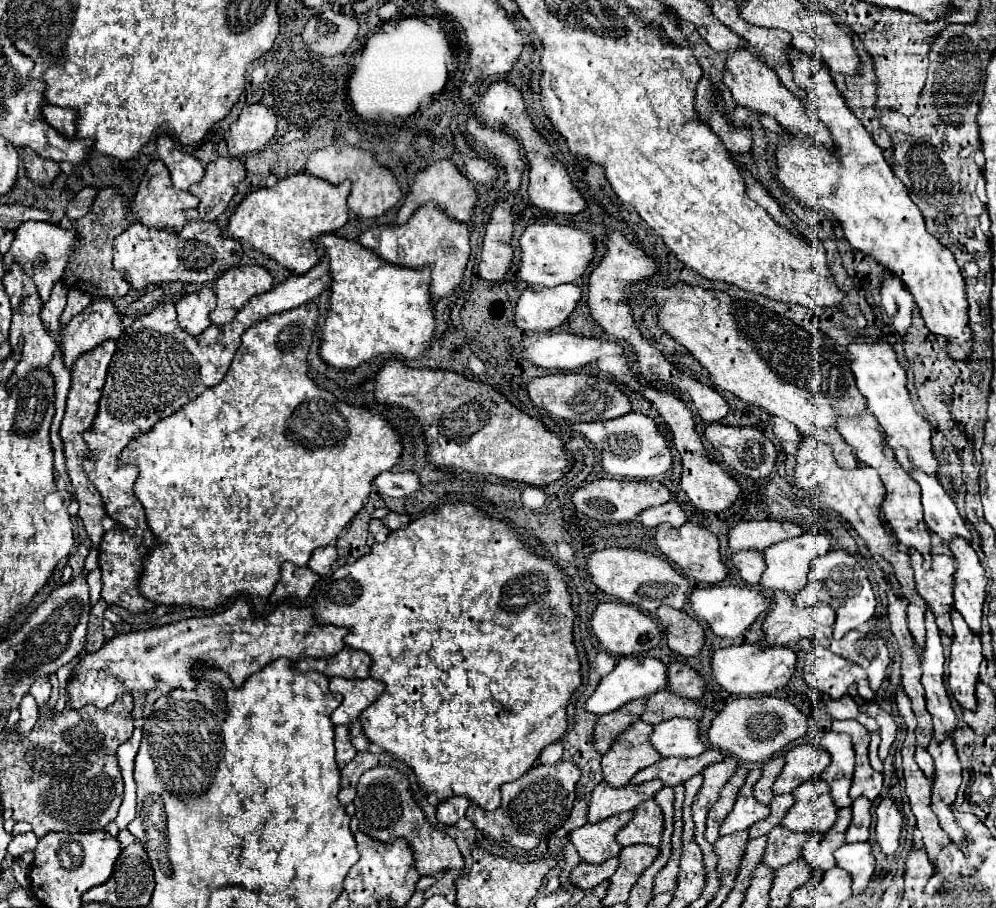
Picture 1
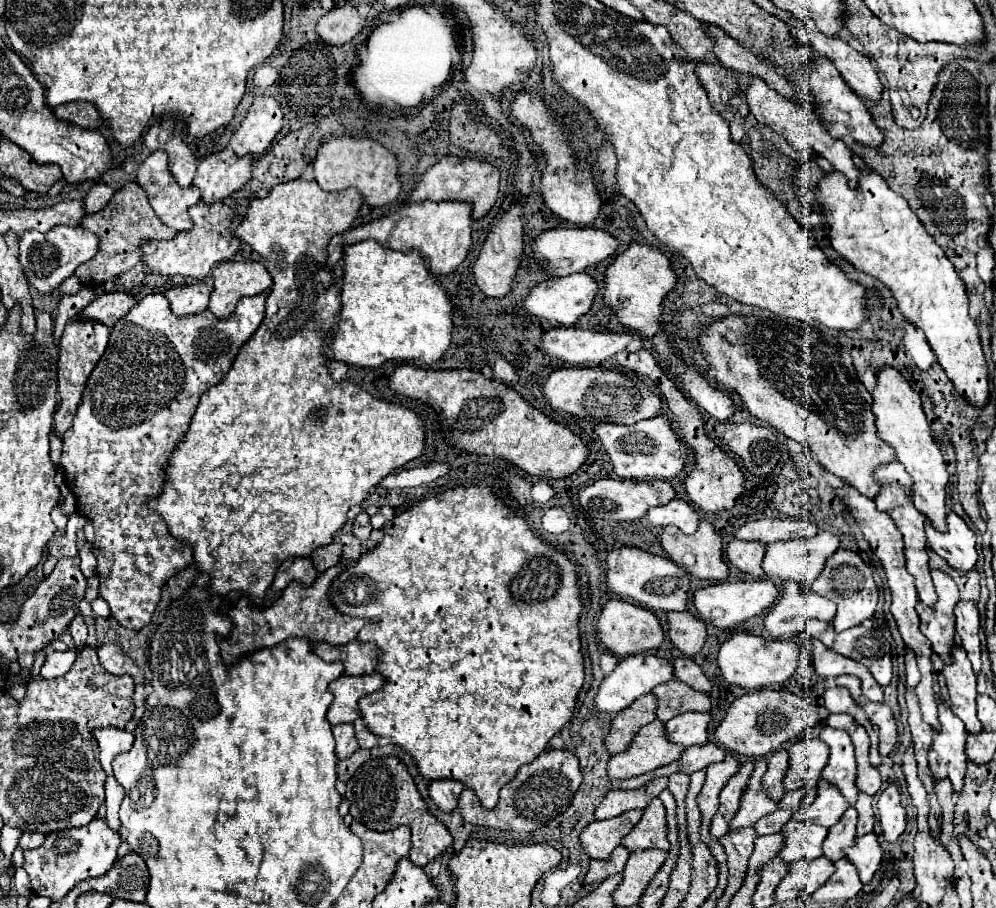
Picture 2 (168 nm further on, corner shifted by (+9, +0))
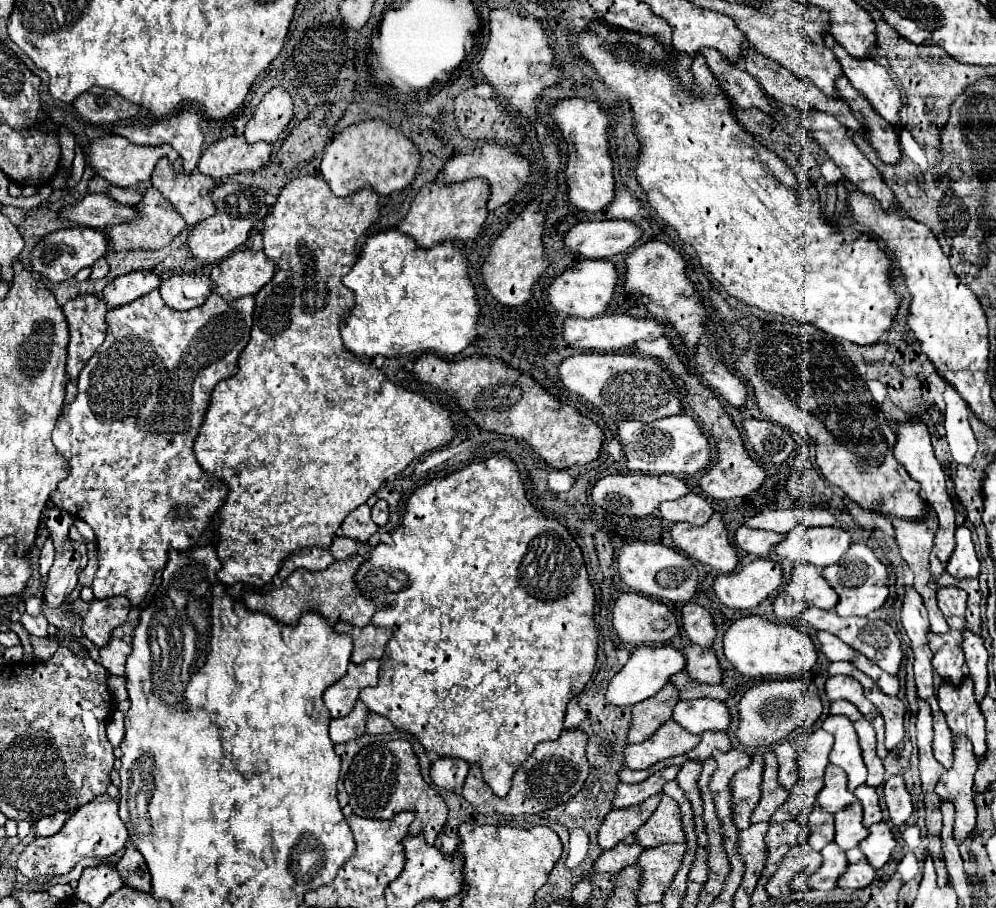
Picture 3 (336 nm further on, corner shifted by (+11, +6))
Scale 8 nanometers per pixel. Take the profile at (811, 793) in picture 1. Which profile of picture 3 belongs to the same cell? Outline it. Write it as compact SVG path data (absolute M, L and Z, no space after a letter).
M829 764L825 770L825 788L817 794L817 804L825 812L837 814L841 808L847 808L857 798L853 792L847 790L847 776L841 772L841 768Z

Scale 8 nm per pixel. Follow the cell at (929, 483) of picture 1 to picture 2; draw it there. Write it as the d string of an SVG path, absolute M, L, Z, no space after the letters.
M953 512L947 516L947 524L949 532L941 534L933 530L931 522L927 520L927 540L931 542L931 548L955 570L973 570L977 564L975 532L969 530L969 526Z

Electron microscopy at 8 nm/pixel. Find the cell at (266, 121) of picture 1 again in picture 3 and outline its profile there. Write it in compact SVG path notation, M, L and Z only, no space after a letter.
M273 88L263 96L253 118L247 122L243 136L249 144L259 140L275 142L291 118L293 118L291 96L281 88Z

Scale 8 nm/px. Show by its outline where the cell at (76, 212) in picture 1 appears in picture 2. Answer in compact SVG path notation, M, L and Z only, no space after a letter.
M103 182L95 184L95 186L89 190L87 198L83 200L85 206L87 206L87 212L93 214L93 212L103 210L103 206L107 206L107 202L113 198L113 194L115 194L115 188L107 186L107 184L103 184Z

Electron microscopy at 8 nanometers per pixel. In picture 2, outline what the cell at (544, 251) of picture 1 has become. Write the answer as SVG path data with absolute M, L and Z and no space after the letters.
M583 226L583 228L553 228L543 232L535 242L533 242L533 252L541 254L547 262L547 274L549 276L569 276L575 272L583 272L585 268L599 264L601 260L607 260L613 256L619 248L619 240L599 228Z

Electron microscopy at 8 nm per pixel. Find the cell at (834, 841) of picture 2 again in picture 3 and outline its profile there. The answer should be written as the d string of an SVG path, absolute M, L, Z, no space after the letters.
M855 802L835 814L835 844L841 850L855 848L869 830L861 824L861 804Z

